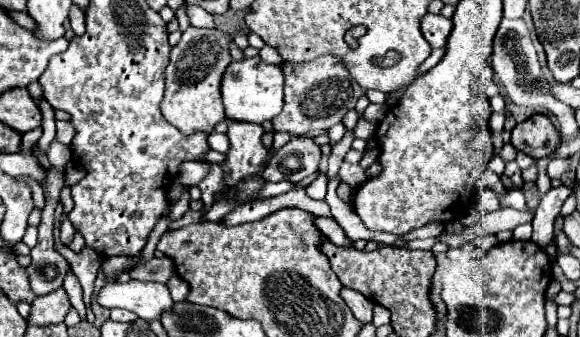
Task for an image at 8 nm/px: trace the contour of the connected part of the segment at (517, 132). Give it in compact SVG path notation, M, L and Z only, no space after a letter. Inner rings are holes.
M532 115L524 123L518 123L512 131L512 145L532 159L550 157L560 143L560 133L546 115Z

